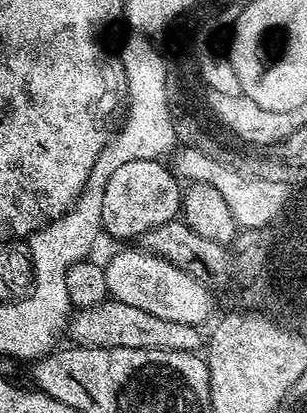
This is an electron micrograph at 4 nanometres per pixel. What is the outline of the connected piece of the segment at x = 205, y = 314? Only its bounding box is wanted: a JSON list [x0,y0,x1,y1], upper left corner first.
[105,250,216,325]

